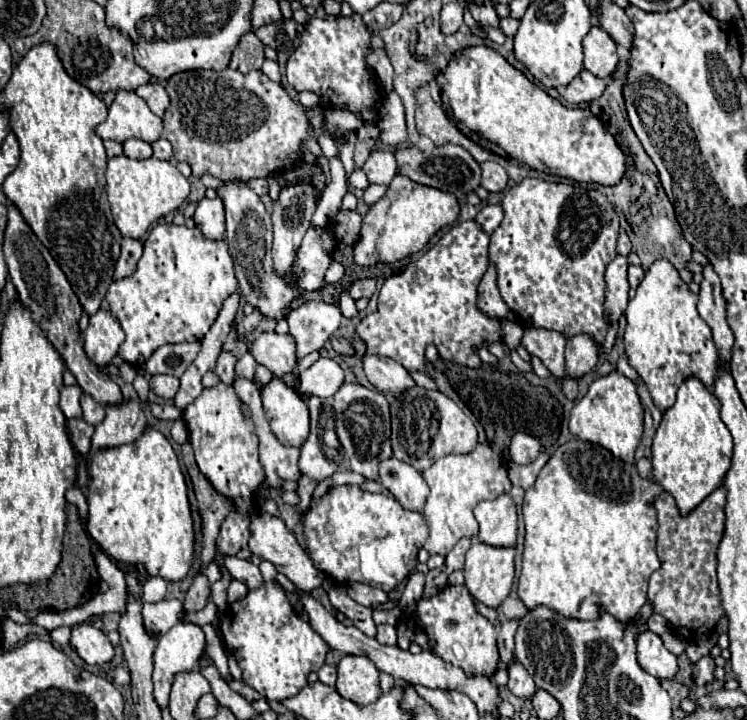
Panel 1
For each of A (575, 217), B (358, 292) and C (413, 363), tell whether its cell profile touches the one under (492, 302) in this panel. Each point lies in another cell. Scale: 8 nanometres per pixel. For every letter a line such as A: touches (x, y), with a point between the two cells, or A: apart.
A: touches (499, 291)
B: apart
C: touches (476, 299)

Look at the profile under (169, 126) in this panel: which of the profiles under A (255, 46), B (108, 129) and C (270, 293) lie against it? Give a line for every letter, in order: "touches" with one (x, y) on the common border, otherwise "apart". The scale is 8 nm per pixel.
A: touches (243, 72)
B: touches (162, 127)
C: touches (235, 179)

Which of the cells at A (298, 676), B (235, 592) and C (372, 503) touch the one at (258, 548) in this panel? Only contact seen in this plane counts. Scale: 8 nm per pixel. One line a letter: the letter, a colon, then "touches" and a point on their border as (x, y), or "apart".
A: touches (271, 563)
B: apart
C: touches (315, 563)

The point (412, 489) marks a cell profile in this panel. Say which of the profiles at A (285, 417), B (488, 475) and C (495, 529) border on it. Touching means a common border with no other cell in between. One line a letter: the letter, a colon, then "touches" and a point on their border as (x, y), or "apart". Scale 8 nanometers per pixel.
A: apart
B: touches (428, 487)
C: apart

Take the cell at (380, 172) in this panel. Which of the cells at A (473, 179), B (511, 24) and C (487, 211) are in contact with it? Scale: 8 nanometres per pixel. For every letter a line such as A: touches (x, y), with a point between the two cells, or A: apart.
A: touches (395, 160)
B: apart
C: apart

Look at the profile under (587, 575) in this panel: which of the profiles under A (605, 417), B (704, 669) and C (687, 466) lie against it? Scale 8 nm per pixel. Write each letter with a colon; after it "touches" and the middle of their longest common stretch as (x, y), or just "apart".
A: touches (604, 449)
B: apart
C: touches (656, 483)

